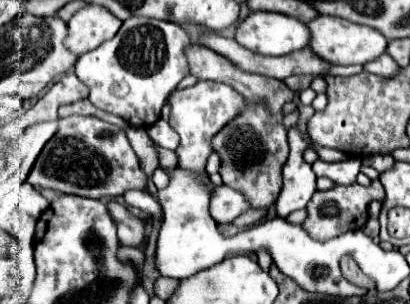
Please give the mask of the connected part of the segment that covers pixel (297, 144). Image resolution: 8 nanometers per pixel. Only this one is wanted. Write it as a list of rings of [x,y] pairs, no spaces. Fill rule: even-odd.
[[[296,129],[288,131],[290,155],[282,167],[282,191],[276,199],[276,215],[286,217],[296,209],[304,209],[306,201],[316,191],[316,175],[312,167],[302,159],[302,151],[308,147]]]

